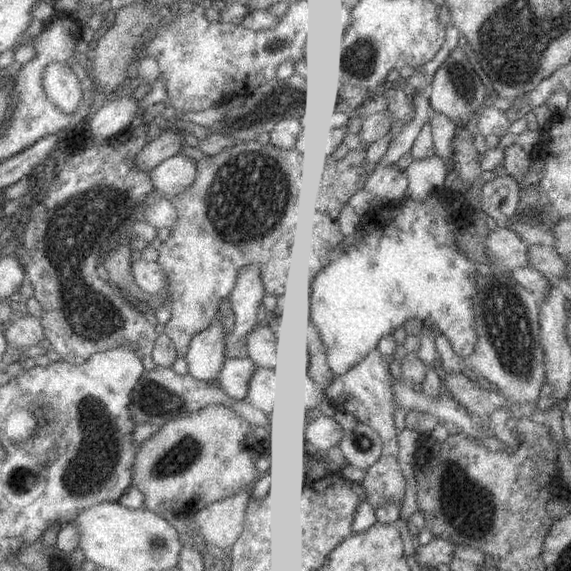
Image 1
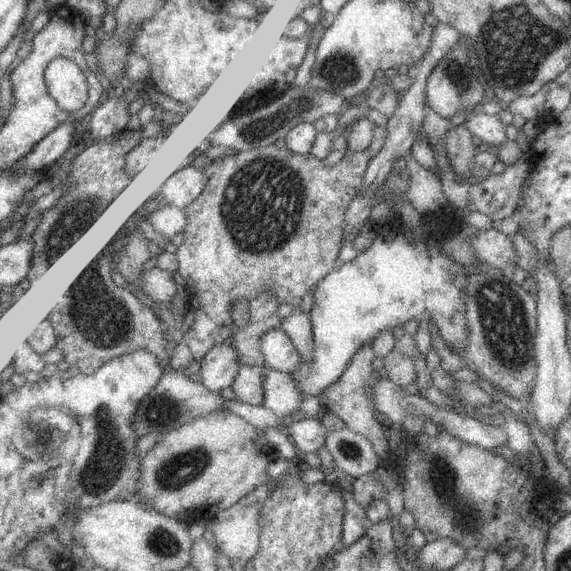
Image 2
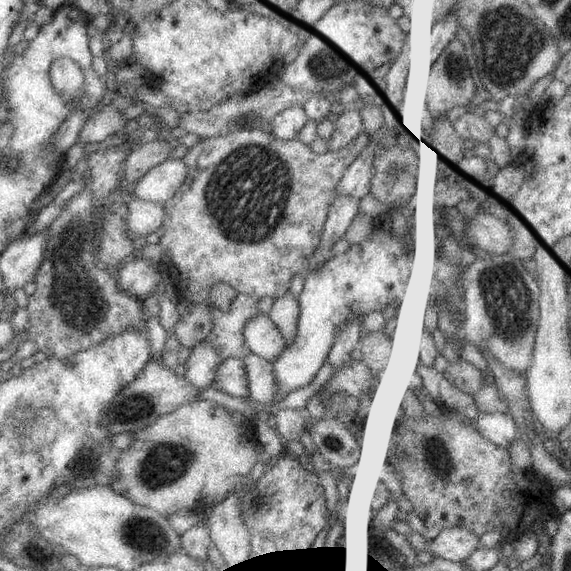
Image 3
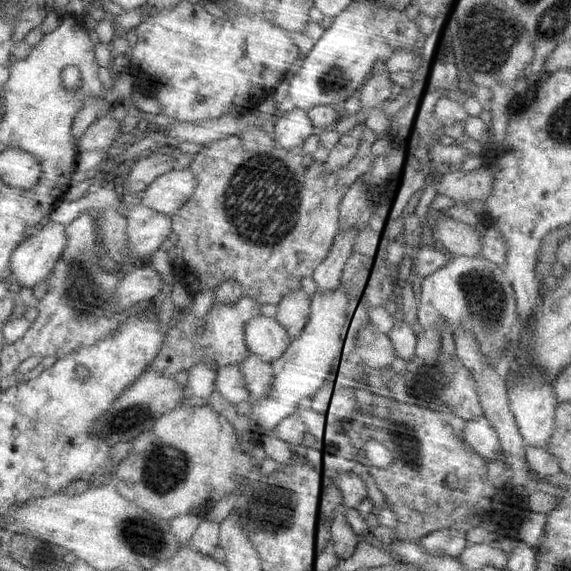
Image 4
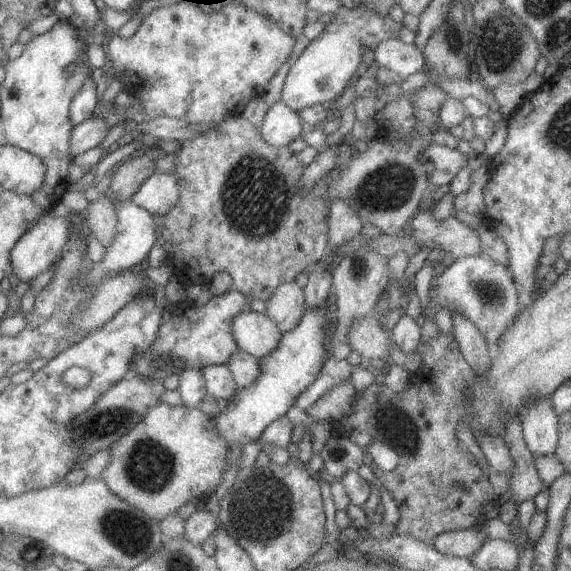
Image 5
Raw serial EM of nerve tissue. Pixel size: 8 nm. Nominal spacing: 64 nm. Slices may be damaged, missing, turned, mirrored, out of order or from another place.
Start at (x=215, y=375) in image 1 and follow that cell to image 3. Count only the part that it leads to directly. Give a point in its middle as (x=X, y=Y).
(x=202, y=368)

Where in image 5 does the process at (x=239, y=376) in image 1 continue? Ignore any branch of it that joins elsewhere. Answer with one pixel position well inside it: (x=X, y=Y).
(x=221, y=383)

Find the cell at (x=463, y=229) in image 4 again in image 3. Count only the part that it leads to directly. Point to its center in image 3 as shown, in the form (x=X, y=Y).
(x=489, y=236)

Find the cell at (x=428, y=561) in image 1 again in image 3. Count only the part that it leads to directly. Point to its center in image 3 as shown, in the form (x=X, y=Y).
(x=457, y=544)

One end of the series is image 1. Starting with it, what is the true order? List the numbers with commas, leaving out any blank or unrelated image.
1, 2, 3, 4, 5

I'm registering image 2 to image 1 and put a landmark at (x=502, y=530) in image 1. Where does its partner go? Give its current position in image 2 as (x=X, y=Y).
(x=499, y=534)

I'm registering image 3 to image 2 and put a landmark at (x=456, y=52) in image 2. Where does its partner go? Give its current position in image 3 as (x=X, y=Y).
(x=452, y=54)

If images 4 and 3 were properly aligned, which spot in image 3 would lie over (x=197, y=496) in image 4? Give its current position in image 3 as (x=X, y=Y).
(x=189, y=491)

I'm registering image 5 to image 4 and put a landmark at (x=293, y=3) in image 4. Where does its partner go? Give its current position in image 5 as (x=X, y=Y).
(x=287, y=2)

